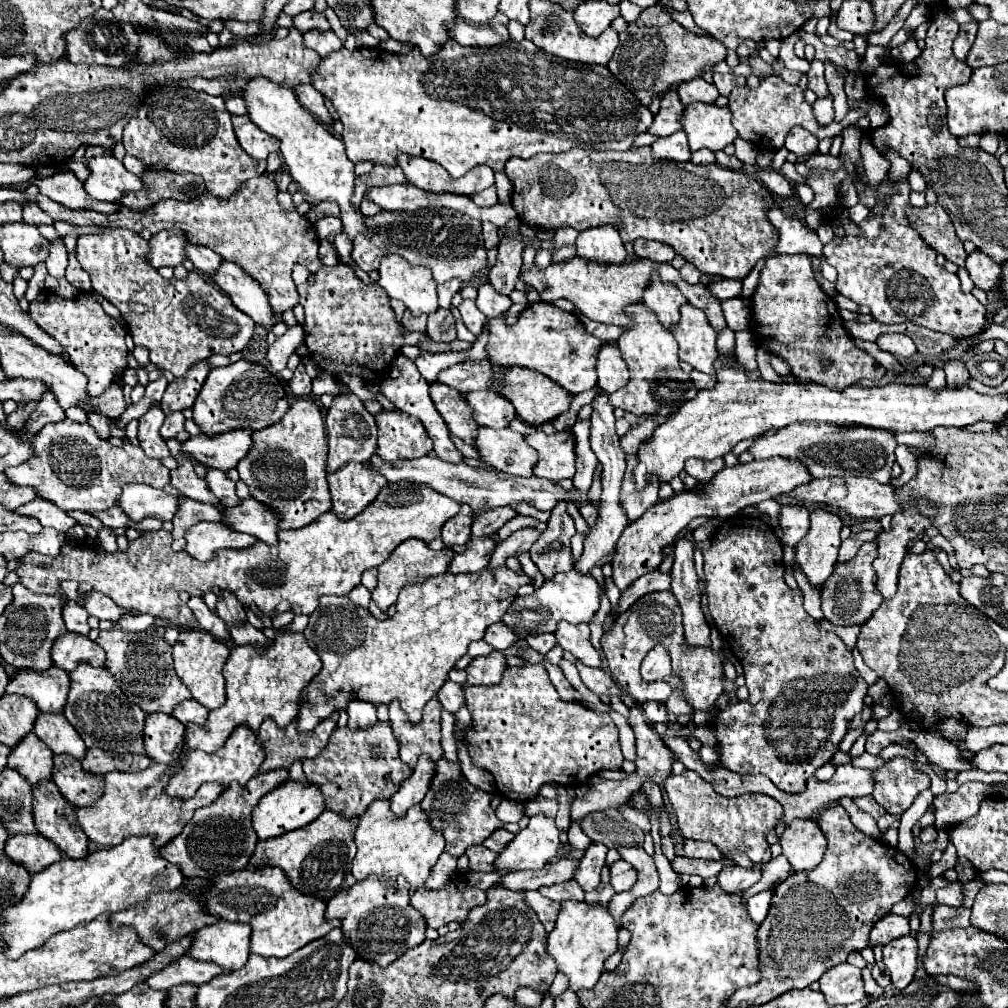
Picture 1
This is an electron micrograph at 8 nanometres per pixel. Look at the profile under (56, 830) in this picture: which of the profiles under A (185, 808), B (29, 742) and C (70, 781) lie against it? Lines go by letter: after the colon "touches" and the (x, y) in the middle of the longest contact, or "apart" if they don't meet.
A: touches (80, 825)
B: touches (41, 781)
C: touches (62, 794)

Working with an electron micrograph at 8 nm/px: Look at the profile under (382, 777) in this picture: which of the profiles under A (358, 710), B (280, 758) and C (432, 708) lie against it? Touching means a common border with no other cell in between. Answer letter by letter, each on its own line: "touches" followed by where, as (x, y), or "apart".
A: touches (361, 728)
B: touches (323, 748)
C: touches (399, 745)

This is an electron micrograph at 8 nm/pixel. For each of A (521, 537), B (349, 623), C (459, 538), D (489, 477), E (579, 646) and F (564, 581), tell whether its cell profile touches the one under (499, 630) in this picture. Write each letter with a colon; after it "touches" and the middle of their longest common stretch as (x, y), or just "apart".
A: apart
B: touches (489, 627)
C: apart
D: apart
E: apart
F: touches (511, 629)

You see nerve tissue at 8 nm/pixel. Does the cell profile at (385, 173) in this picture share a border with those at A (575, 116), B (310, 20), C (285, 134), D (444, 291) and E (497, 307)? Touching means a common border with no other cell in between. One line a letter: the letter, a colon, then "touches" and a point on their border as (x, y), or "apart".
A: touches (386, 164)
B: apart
C: touches (352, 195)
D: apart
E: apart

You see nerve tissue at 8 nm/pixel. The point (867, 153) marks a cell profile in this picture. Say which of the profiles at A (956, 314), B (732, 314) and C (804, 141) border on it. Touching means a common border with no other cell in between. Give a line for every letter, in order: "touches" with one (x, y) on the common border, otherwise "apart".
A: touches (868, 177)
B: apart
C: apart

